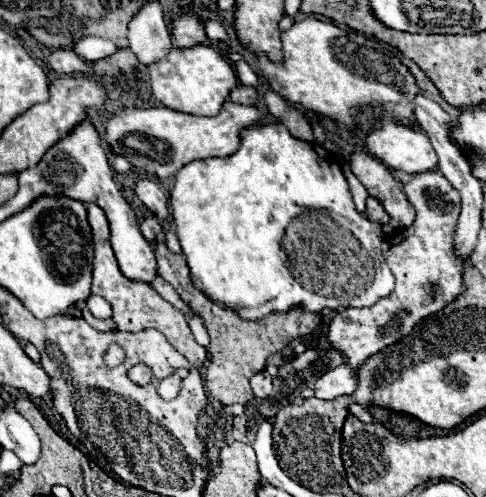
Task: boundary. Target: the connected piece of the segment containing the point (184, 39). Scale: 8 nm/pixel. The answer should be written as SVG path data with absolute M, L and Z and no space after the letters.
M189 12L173 20L171 24L171 38L175 48L191 48L195 44L203 44L207 40L203 24L199 22L197 14Z

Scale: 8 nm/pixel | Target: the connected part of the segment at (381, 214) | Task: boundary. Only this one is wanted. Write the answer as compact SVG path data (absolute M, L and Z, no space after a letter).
M373 196L367 198L367 218L377 222L377 224L387 224L391 220L389 214L385 212L385 208L381 206L381 202L377 198L373 198Z

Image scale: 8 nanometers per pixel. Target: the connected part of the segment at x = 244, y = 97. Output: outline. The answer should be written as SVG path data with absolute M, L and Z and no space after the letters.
M237 86L233 88L233 92L229 94L229 100L231 102L237 102L237 104L255 104L257 102L257 90L251 88L251 86Z

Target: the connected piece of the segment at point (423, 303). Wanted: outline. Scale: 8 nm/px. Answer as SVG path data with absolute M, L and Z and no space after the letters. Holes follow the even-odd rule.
M423 172L405 184L405 194L415 206L415 222L385 238L383 256L391 264L395 290L371 308L347 308L329 326L329 342L345 354L345 362L361 366L369 356L407 336L413 326L445 308L447 302L463 294L463 262L453 256L453 232L459 218L461 196L441 172ZM387 248L387 250L385 250Z

